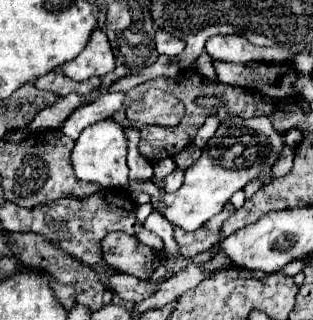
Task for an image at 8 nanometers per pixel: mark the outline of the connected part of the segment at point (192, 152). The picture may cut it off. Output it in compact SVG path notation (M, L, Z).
M189 146L189 148L185 148L183 152L179 152L179 156L175 156L173 160L175 160L177 168L185 170L185 168L189 168L199 156L201 156L201 150L199 150L197 146Z

